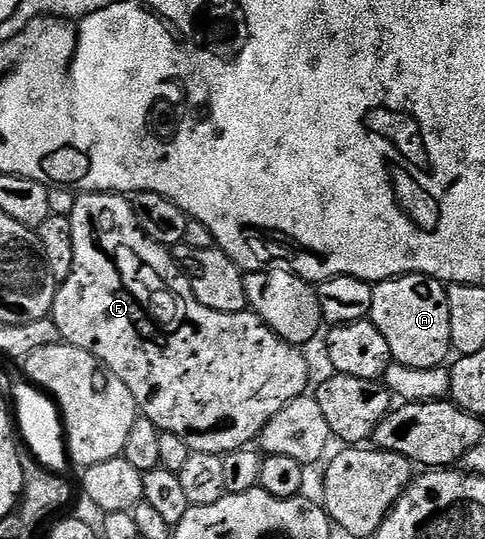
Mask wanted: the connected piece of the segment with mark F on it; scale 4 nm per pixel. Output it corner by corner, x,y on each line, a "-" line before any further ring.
117,193
78,195
69,219
72,223
72,275
68,275
68,279
61,281
58,287
52,314
56,327
60,327
60,335
65,344
88,351
107,371
116,375
116,379
120,379
120,383
124,383
128,391
132,391
132,399
136,399
139,414
156,423
159,431
180,435
180,439
184,439
184,443
188,443
188,447
193,452
225,455
237,449
245,449
251,443
257,442
261,438
262,428
284,407
288,407
288,403
292,403
307,392
310,365
302,354
305,352
299,346
290,345
284,339
277,337
253,311
225,313
204,307
204,303
200,303
196,295
192,295
192,287
184,271
174,261
173,252
167,246
152,240
140,227
140,223
136,223
134,206
125,196

